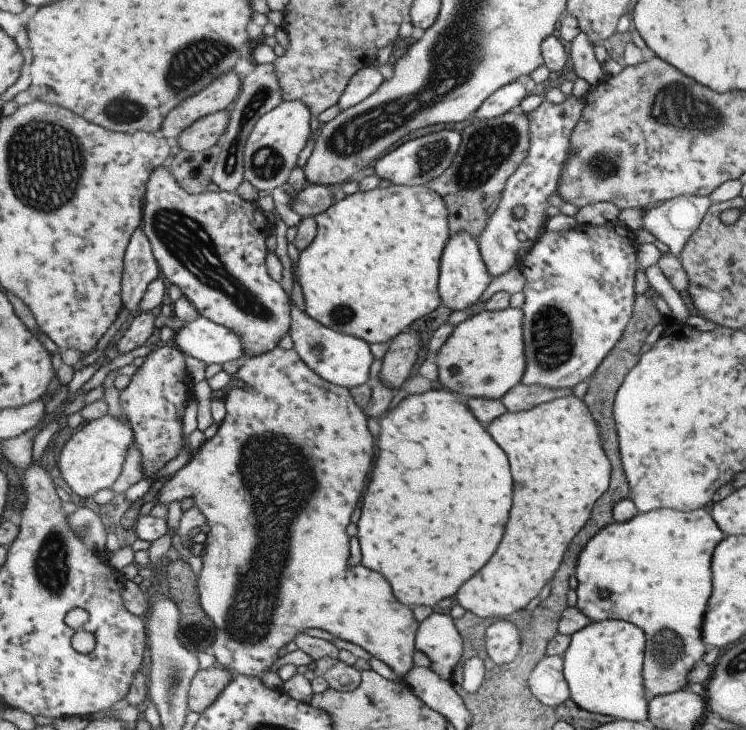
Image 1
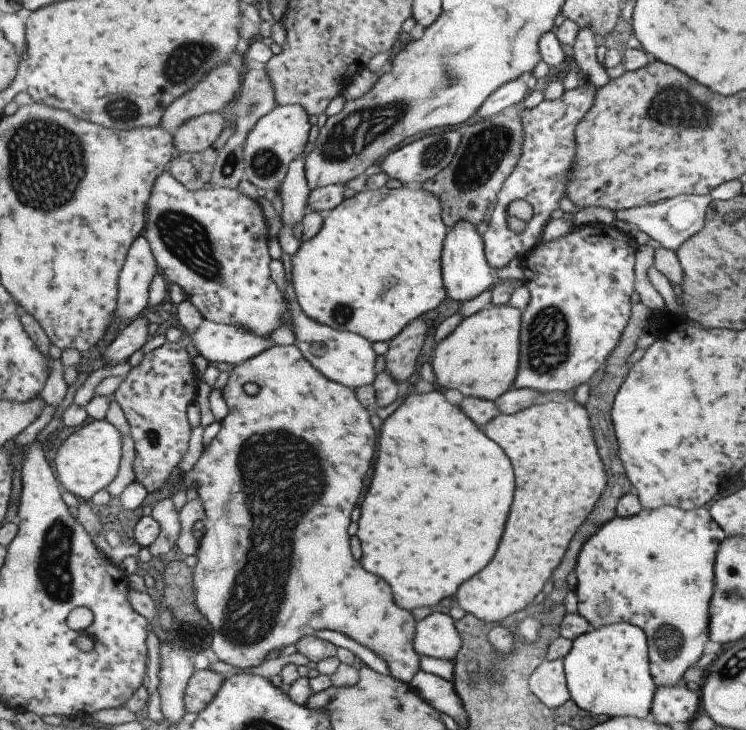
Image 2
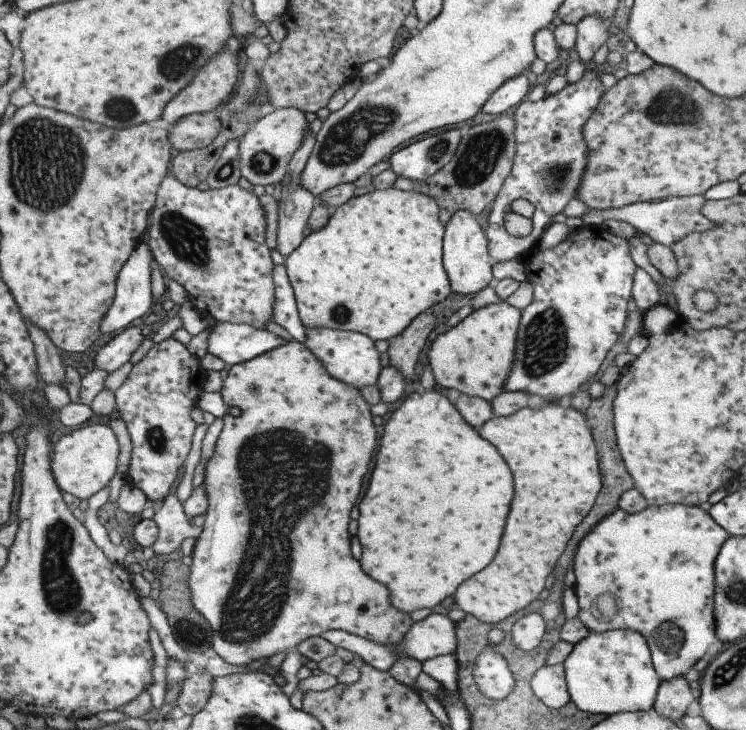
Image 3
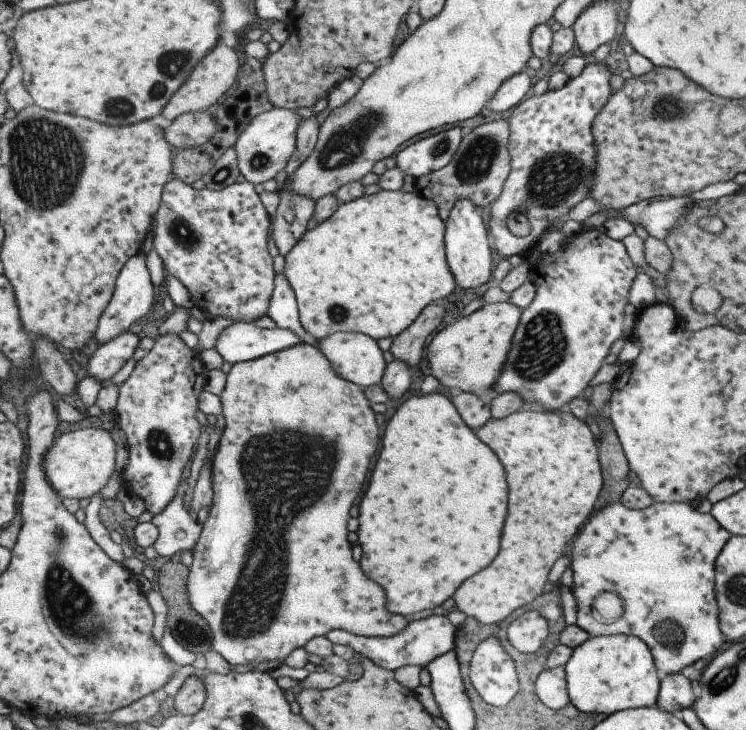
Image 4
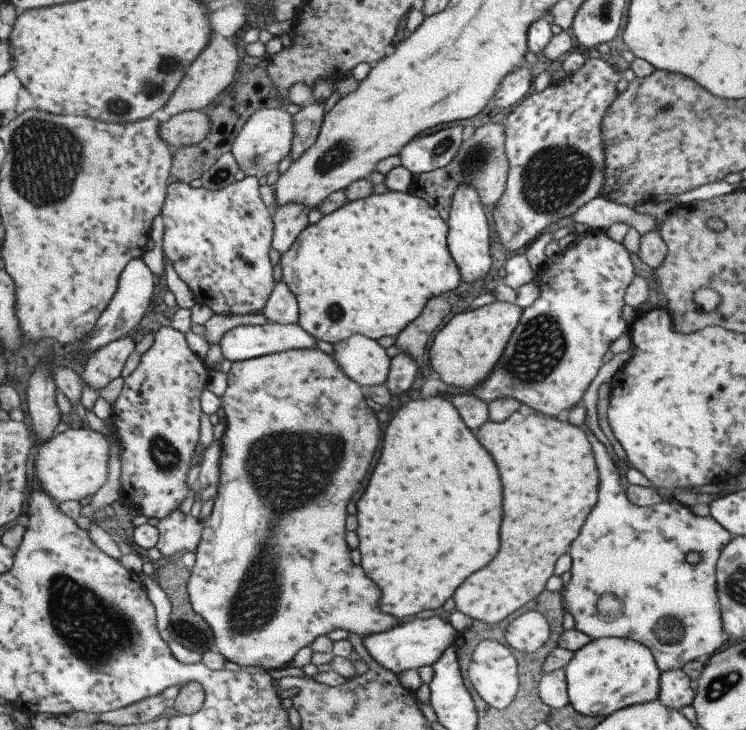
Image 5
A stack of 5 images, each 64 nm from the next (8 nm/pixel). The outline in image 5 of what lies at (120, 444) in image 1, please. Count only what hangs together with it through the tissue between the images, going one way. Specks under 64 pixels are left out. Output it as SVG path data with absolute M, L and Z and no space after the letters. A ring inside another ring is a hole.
M90 428L67 429L58 431L49 442L38 445L34 457L35 477L47 494L55 500L82 501L97 494L97 490L107 482L109 474L109 436L105 436Z

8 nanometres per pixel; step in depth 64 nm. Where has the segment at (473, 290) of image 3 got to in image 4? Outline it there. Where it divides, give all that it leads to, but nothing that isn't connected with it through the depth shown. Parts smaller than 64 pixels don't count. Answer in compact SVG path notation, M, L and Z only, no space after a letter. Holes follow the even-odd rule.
M461 198L455 205L451 216L446 221L446 251L449 268L455 274L457 286L463 289L473 289L494 282L493 280L493 252L489 244L489 230L479 208L473 204L471 198Z

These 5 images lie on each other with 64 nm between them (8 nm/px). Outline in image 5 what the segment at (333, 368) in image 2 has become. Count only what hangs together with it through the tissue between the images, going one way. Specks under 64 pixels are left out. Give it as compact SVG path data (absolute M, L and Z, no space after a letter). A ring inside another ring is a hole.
M363 334L333 344L331 356L351 380L369 387L386 384L393 360L377 340Z

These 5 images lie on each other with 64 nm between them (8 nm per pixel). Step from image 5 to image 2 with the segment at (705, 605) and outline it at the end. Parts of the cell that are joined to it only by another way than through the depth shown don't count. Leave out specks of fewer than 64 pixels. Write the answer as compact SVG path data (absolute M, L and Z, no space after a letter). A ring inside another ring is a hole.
M665 505L651 510L641 509L629 518L616 516L587 540L579 554L575 572L577 611L594 628L627 622L646 633L651 680L654 680L656 689L683 683L683 672L694 666L703 654L703 646L709 640L708 604L714 589L715 552L725 537L723 529L713 522L705 508L683 510Z

